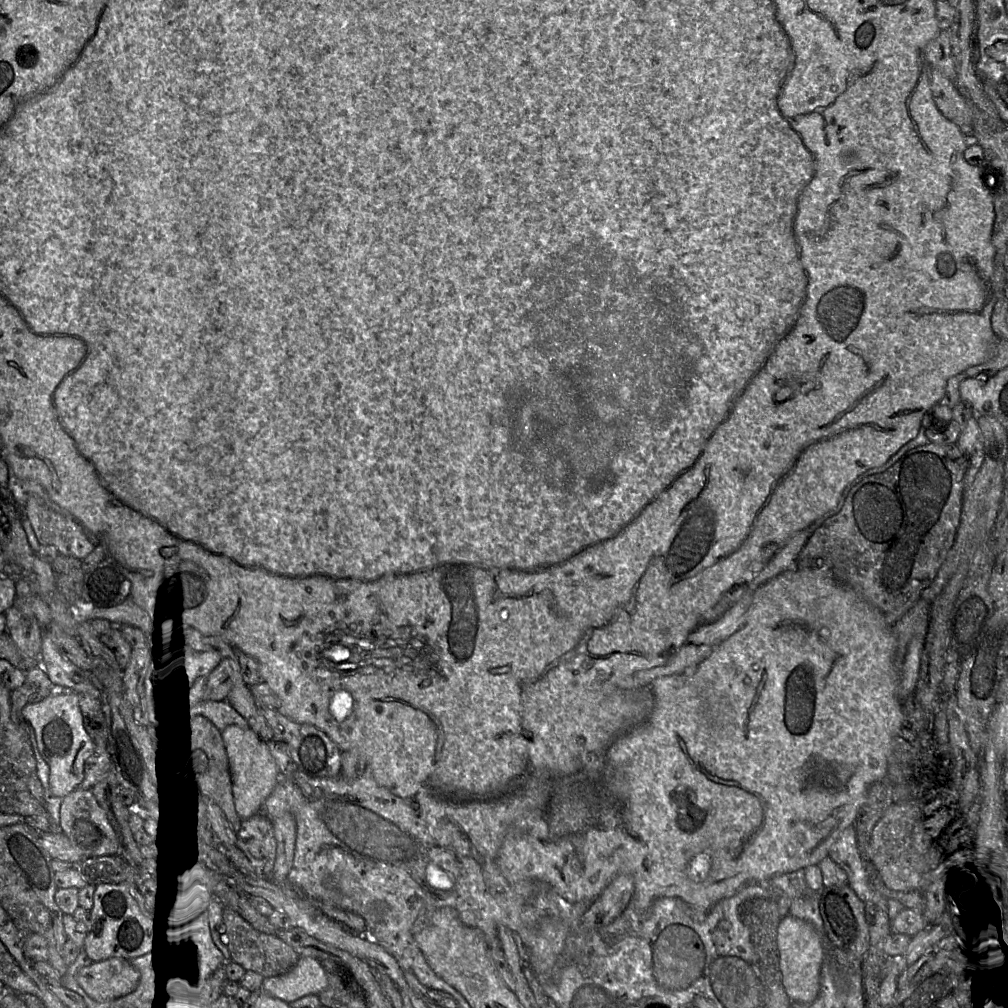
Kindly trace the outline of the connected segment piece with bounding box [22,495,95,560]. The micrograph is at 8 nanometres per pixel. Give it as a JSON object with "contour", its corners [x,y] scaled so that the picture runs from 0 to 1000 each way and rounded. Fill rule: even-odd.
{"contour":[[[36,491],[28,492],[22,511],[30,517],[40,541],[53,541],[59,550],[81,556],[94,543],[71,512],[54,507]]]}

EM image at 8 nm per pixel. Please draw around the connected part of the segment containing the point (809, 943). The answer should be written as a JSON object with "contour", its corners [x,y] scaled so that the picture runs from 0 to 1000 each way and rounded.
{"contour":[[[781,908],[771,920],[771,941],[776,977],[786,994],[803,996],[813,984],[813,966],[817,951],[813,928],[800,914]]]}

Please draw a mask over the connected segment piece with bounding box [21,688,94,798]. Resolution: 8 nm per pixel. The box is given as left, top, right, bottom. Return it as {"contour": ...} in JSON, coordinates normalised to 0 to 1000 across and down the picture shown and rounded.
{"contour":[[[57,683],[43,694],[25,699],[21,709],[32,720],[38,744],[49,759],[50,787],[63,792],[81,776],[84,755],[93,744],[93,736],[82,718],[77,688],[67,683]]]}

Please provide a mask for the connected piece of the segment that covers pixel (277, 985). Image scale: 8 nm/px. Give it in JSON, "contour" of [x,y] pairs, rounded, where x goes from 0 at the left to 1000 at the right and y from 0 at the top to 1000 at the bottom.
{"contour":[[[298,949],[282,966],[263,970],[260,984],[288,996],[305,987],[315,987],[324,978],[325,970],[318,954],[309,949]]]}

